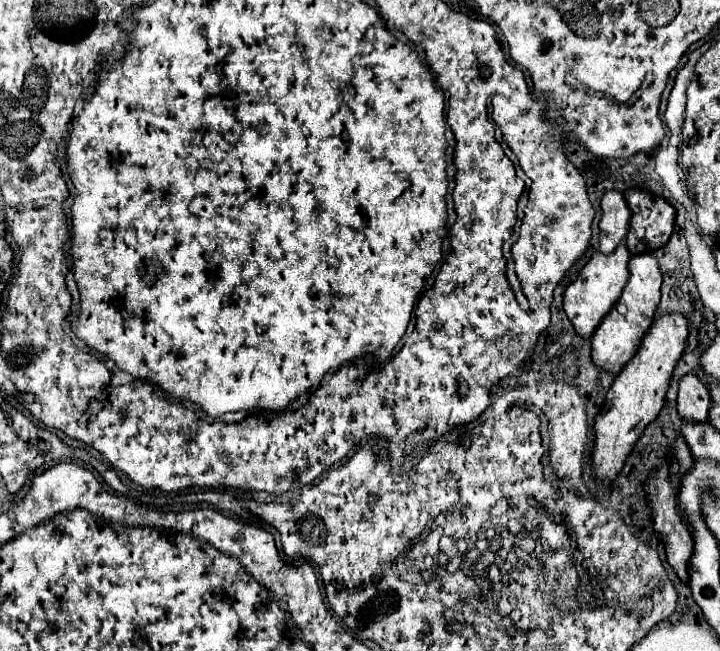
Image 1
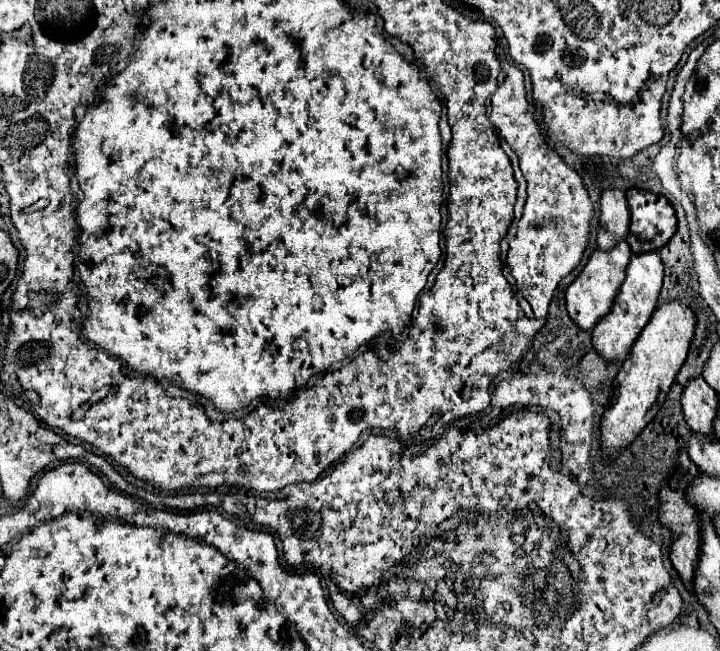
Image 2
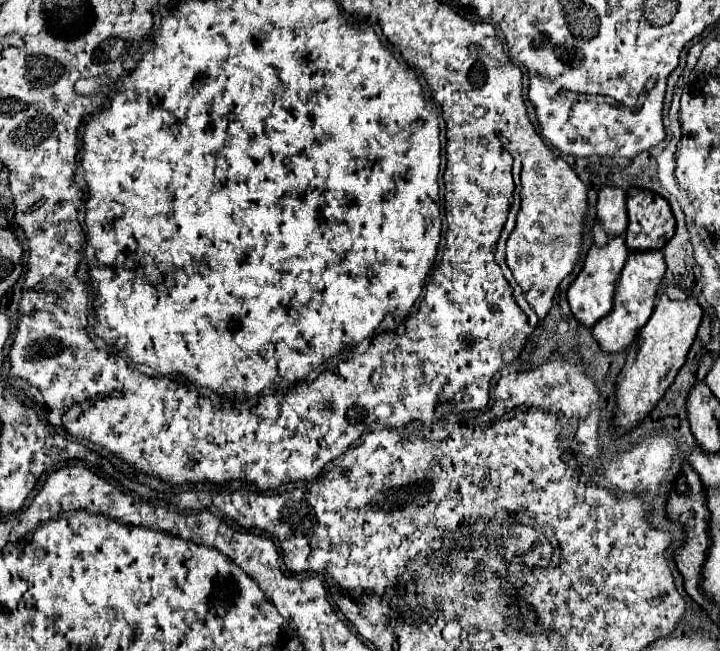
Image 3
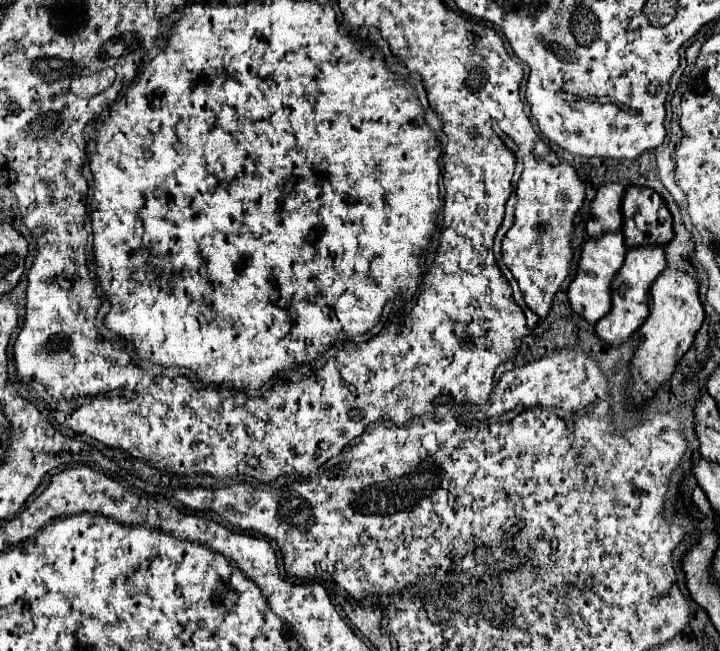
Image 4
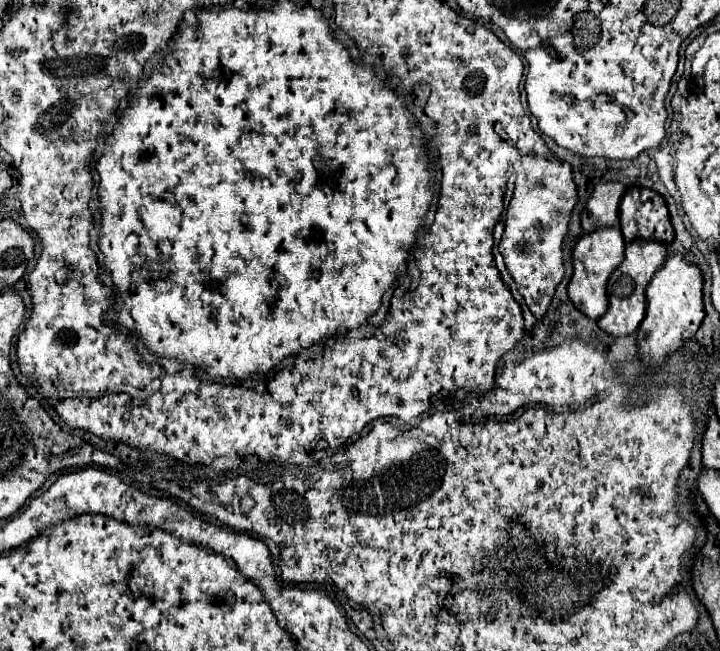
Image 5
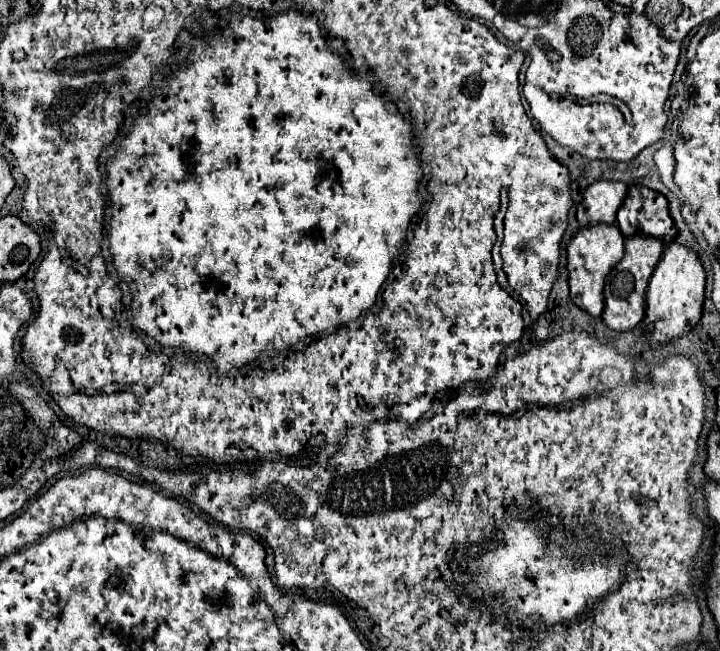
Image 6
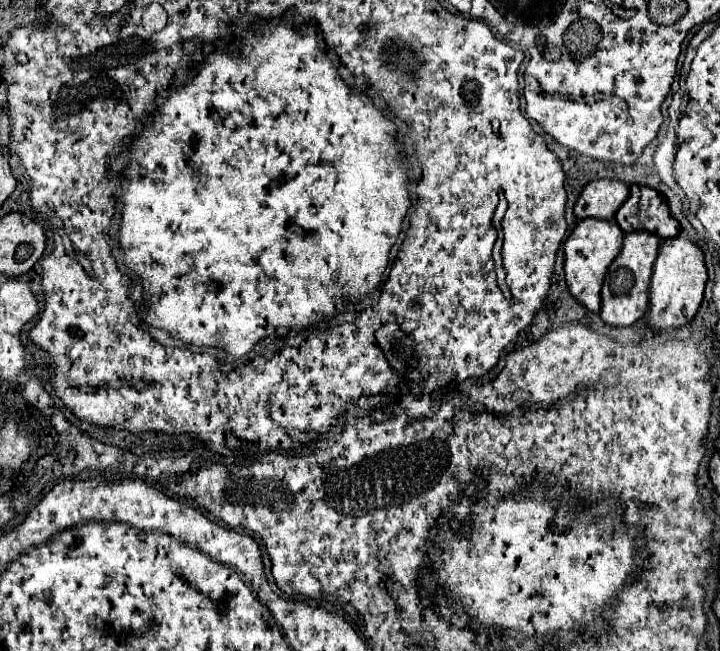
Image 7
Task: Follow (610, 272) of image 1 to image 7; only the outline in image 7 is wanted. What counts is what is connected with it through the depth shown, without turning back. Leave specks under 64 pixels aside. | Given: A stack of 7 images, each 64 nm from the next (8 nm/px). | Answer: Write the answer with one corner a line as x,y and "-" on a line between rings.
584,218
578,222
574,232
564,244
564,272
566,272
566,284
570,288
570,294
584,304
588,310
598,312
600,310
600,288
608,270
608,264
618,256
622,248
624,232
620,232
620,226
612,220
596,220
596,218

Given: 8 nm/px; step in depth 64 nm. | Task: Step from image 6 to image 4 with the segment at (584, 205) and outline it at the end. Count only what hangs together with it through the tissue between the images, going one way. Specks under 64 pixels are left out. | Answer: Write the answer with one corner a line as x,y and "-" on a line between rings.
604,184
598,188
596,198
590,204
592,216
586,220
586,232
590,238
598,238
604,232
620,230
622,196
624,196
622,184

